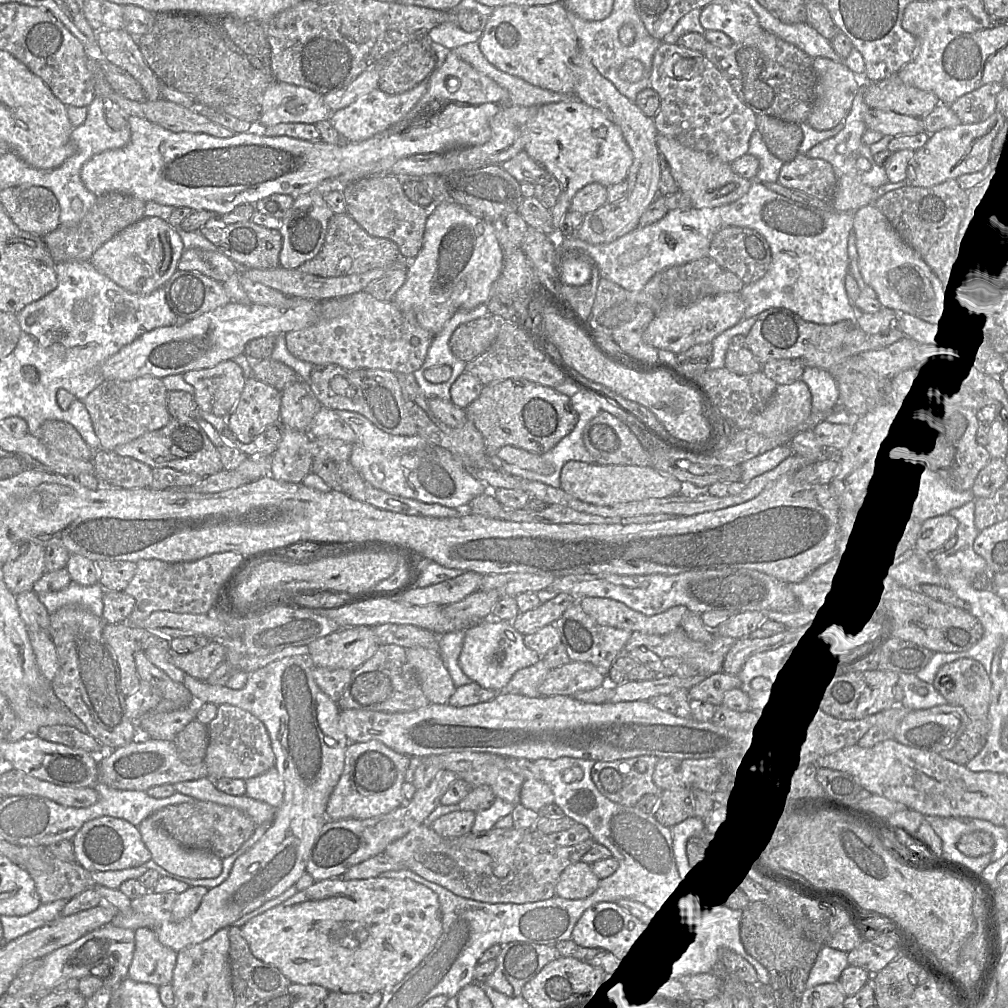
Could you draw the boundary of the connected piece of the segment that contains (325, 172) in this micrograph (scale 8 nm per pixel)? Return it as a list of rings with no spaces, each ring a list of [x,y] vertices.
[[[451,52],[445,62],[430,74],[427,91],[412,110],[399,122],[366,141],[328,144],[321,140],[306,141],[287,136],[267,137],[258,131],[220,138],[206,133],[172,132],[147,119],[129,116],[131,137],[128,144],[94,155],[82,166],[80,176],[85,187],[96,196],[120,192],[144,202],[153,201],[175,208],[189,207],[193,211],[207,210],[222,216],[239,205],[255,205],[258,200],[273,194],[286,194],[295,199],[313,190],[321,191],[322,182],[348,172],[357,173],[357,179],[374,176],[375,163],[384,159],[398,160],[484,144],[491,137],[491,118],[511,106],[513,101],[507,90]]]

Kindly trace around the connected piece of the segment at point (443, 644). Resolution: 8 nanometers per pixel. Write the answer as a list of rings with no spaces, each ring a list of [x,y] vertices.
[[[465,630],[448,632],[439,637],[439,655],[449,672],[455,688],[470,684],[472,681],[467,677],[459,666],[459,655],[461,652]]]

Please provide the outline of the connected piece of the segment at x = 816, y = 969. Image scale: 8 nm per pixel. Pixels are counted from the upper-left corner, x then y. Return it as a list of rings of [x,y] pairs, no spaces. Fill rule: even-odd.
[[[823,945],[809,973],[806,988],[837,982],[848,965],[846,952]]]

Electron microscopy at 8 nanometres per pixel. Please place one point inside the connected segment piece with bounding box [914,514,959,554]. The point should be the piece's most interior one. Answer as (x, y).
(935, 532)

